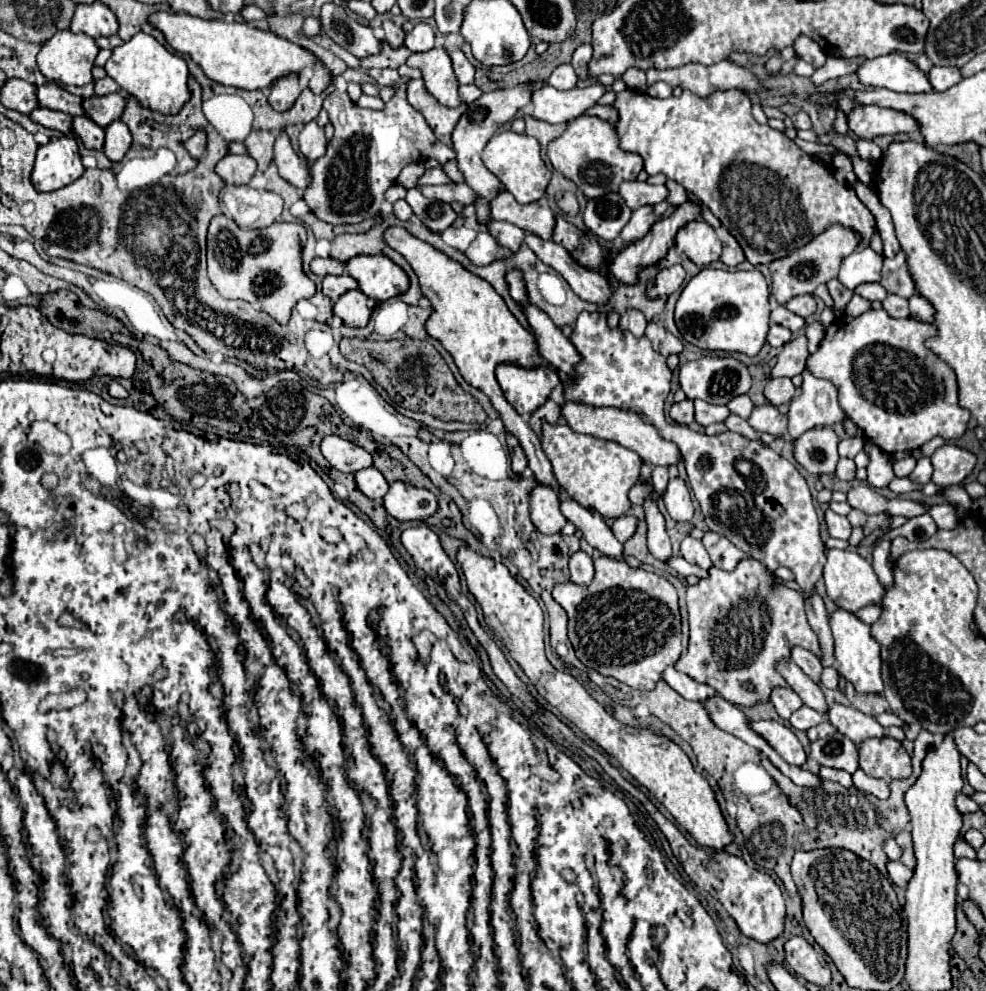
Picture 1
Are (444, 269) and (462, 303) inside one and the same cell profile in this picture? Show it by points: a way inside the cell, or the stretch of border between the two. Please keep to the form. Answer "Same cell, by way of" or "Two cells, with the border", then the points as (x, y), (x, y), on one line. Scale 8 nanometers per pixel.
Same cell, by way of (445, 287)

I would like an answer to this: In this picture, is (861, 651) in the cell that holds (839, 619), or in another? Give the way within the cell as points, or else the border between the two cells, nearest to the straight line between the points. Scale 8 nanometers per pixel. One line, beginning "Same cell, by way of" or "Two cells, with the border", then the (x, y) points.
Same cell, by way of (854, 633)

